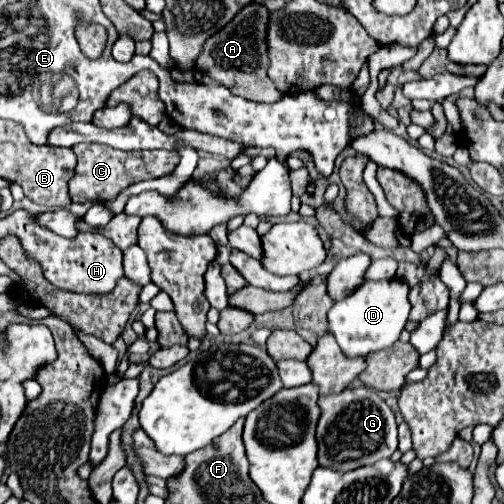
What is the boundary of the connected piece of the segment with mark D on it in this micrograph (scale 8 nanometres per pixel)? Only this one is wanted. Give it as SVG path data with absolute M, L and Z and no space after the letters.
M366 280L360 288L356 288L344 300L338 300L332 310L328 312L330 332L336 336L336 342L346 352L346 356L368 356L370 352L390 348L400 338L404 324L408 322L410 314L410 300L408 300L410 286L400 280Z

